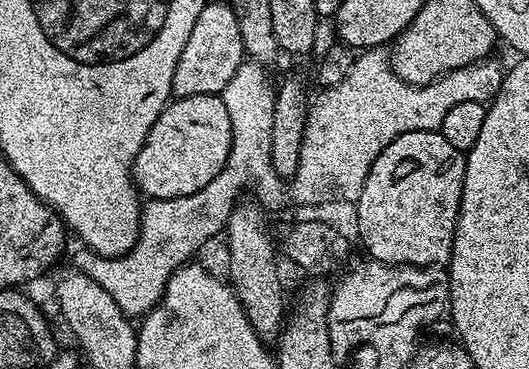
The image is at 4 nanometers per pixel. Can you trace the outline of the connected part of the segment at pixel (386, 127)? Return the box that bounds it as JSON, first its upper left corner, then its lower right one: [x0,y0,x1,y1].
[288,49,506,205]

